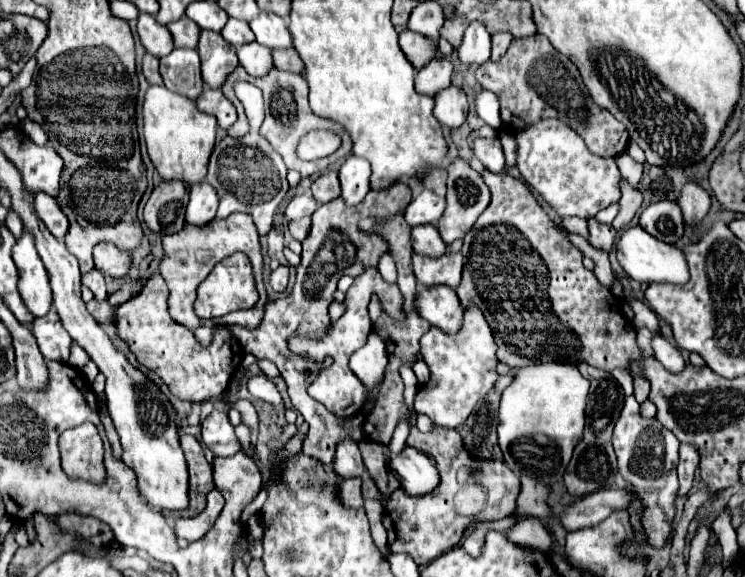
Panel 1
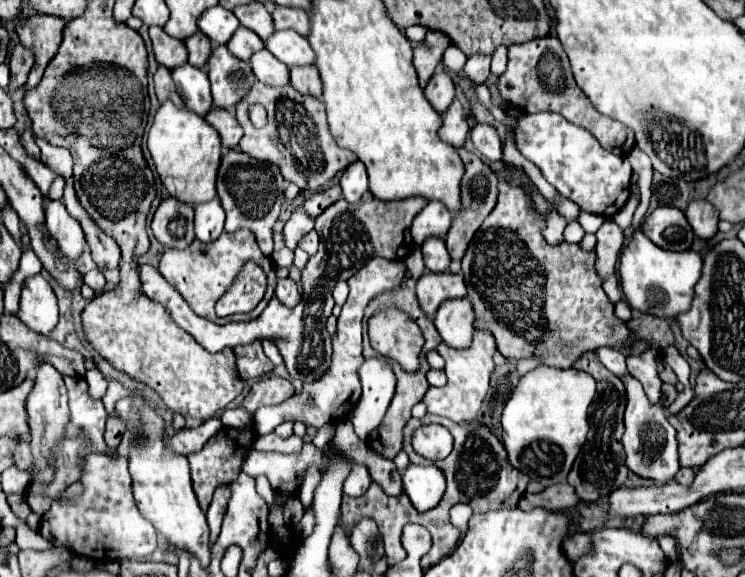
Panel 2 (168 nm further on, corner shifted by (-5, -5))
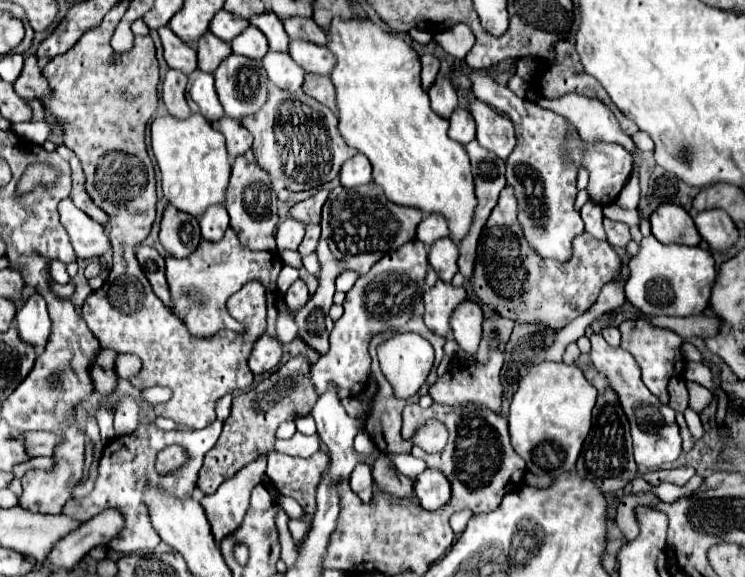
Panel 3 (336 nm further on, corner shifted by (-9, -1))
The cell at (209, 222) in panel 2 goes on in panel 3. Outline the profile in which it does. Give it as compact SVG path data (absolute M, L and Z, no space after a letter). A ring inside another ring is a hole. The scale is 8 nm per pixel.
M211 205L201 217L199 217L199 225L201 225L201 235L207 241L219 241L225 231L229 229L229 215L225 211L223 205Z

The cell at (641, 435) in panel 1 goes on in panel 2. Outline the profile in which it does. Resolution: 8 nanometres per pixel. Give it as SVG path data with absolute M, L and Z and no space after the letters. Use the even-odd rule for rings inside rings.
M625 375L623 377L625 389L627 389L627 409L625 409L625 433L623 433L623 449L625 449L625 465L629 471L637 473L639 477L653 479L659 485L667 485L675 479L679 471L679 453L677 453L677 439L675 439L675 429L669 425L663 409L659 405L653 405L641 383Z

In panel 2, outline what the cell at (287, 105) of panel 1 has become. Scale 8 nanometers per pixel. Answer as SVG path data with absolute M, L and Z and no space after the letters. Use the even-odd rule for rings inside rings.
M255 81L251 91L239 101L239 105L235 105L235 115L239 125L243 127L243 139L239 141L241 151L261 161L279 163L283 177L299 185L301 189L315 191L327 185L339 171L347 169L351 163L357 161L355 153L341 149L331 137L323 103L313 95L299 93L291 85L269 87ZM251 103L265 105L269 113L269 121L263 129L255 129L247 117L247 109Z

